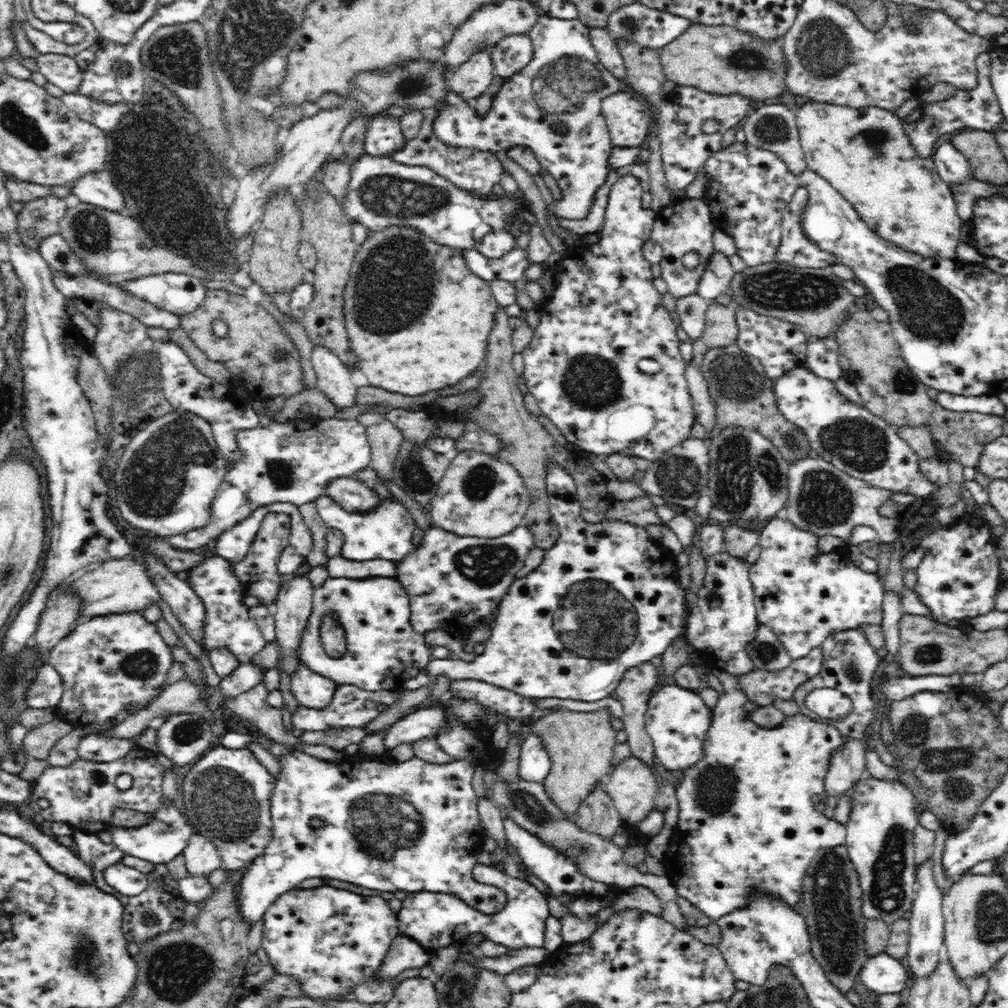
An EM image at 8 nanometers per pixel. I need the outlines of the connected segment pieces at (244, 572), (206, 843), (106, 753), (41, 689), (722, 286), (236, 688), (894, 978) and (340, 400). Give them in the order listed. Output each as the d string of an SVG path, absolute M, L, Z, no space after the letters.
M270 513L261 525L256 540L252 543L249 554L237 563L230 564L233 573L242 583L244 594L252 594L261 601L261 604L270 610L274 607L277 593L282 585L282 576L279 574L278 563L286 544L291 538L290 519L285 514Z
M195 833L181 852L184 855L187 875L209 876L217 868L222 868L223 860L218 849L207 836Z
M88 735L78 742L78 758L87 761L114 762L126 756L131 749L139 748L132 739Z
M46 662L36 669L36 674L24 692L23 702L25 708L53 708L60 702L62 694L62 677Z
M712 250L710 258L706 260L706 268L698 280L697 294L706 300L727 295L728 286L734 274L728 256L719 250Z
M255 662L239 663L232 674L225 676L220 683L220 692L223 696L238 696L250 688L260 684L264 678L264 670Z
M886 952L866 960L858 975L857 984L864 985L875 994L900 993L906 988L908 972L900 959Z
M314 344L310 361L317 376L316 387L324 392L337 408L350 408L356 400L356 386L350 381L350 371L338 355L321 344Z

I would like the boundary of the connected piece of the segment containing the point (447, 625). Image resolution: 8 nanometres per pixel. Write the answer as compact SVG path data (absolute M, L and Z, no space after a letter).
M522 524L500 538L460 537L433 526L426 534L424 532L426 530L419 534L420 546L411 550L403 562L396 563L396 578L409 594L413 630L422 636L431 631L444 631L452 637L463 638L476 623L483 627L494 624L500 601L524 567L530 550L535 547L530 528Z

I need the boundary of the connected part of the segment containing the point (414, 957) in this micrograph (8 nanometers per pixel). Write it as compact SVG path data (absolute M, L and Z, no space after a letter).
M398 932L378 975L384 976L384 979L394 979L404 970L421 969L420 967L425 966L430 958L431 954L422 949L416 941Z

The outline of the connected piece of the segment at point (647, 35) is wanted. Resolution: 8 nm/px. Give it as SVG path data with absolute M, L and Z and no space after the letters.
M636 2L616 10L608 20L607 30L612 38L638 41L642 47L660 50L694 24L694 21L688 21L683 16Z

